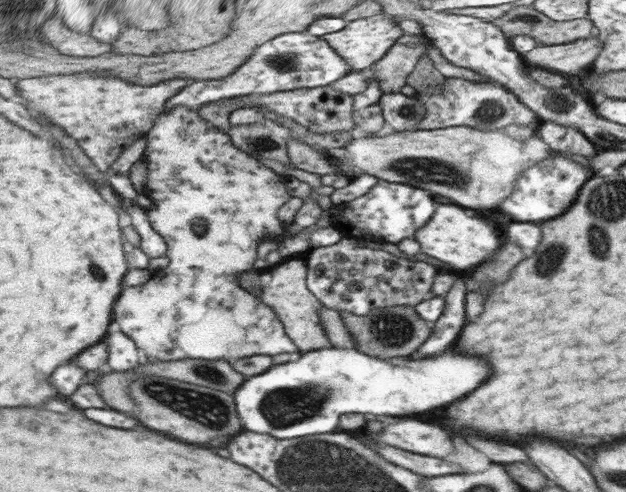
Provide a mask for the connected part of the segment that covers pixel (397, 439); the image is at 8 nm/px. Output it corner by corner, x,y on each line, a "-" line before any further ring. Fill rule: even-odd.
401,420
399,424
387,426
383,430
383,442
395,448
442,459
455,450
451,436
443,428
419,420

